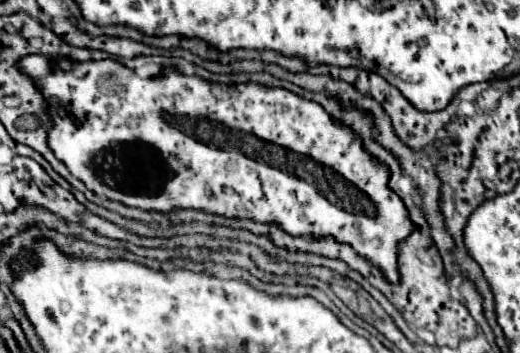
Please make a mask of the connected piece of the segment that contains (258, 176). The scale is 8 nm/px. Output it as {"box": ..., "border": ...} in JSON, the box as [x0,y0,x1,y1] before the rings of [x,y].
{"box":[19,55,415,283],"border":[[[29,55],[29,57],[23,57],[19,61],[19,67],[21,67],[21,71],[31,75],[39,83],[43,97],[49,103],[49,113],[53,115],[53,127],[49,131],[49,147],[53,149],[57,159],[61,159],[69,167],[69,171],[77,179],[81,179],[97,195],[103,195],[103,197],[109,197],[113,201],[121,201],[129,207],[139,207],[139,209],[171,211],[171,209],[193,207],[193,209],[203,209],[203,211],[225,215],[225,217],[251,217],[251,219],[261,221],[261,223],[277,223],[281,229],[285,229],[291,235],[317,235],[317,237],[333,235],[337,241],[349,243],[361,257],[369,259],[373,265],[383,269],[383,273],[387,275],[389,281],[395,283],[399,279],[397,243],[403,241],[415,229],[415,225],[407,217],[407,209],[405,209],[403,201],[387,187],[387,181],[389,181],[387,167],[383,167],[375,159],[371,159],[363,151],[361,139],[353,131],[349,131],[347,127],[335,125],[319,103],[301,99],[295,93],[285,91],[285,89],[269,89],[269,87],[261,87],[255,83],[235,85],[235,87],[219,85],[219,83],[207,83],[199,77],[181,75],[175,69],[163,69],[159,77],[141,79],[141,77],[137,77],[137,73],[119,65],[113,59],[89,61],[89,63],[77,63],[77,61],[61,59],[57,63],[57,67],[51,69],[47,57]]]}

